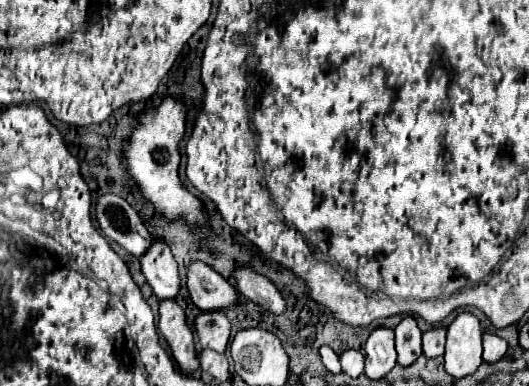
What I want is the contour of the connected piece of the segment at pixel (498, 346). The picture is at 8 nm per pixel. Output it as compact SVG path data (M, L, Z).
M485 333L483 335L483 361L487 361L487 363L499 361L505 355L507 347L509 345L507 345L505 339L501 339L501 337L493 335L493 333Z

